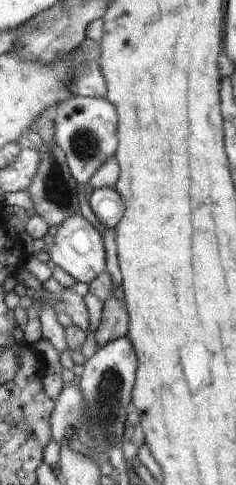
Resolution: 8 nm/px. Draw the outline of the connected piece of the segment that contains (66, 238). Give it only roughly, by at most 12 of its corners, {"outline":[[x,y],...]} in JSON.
{"outline":[[81,215],[57,228],[52,266],[94,285],[106,271],[101,234]]}

